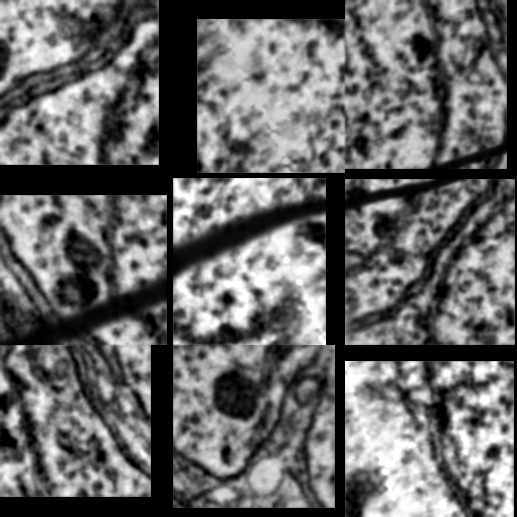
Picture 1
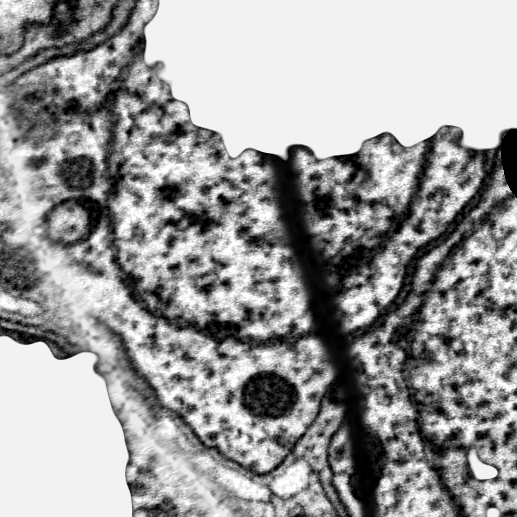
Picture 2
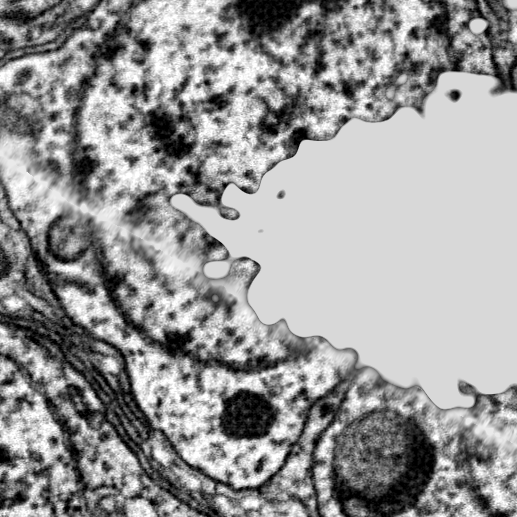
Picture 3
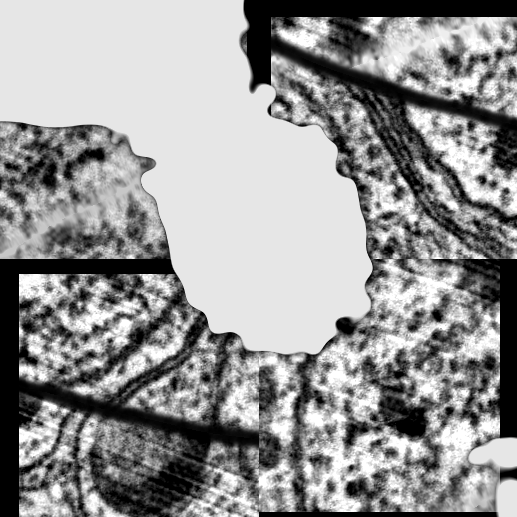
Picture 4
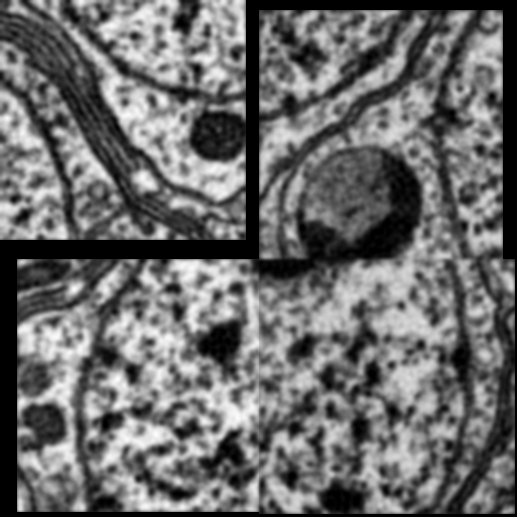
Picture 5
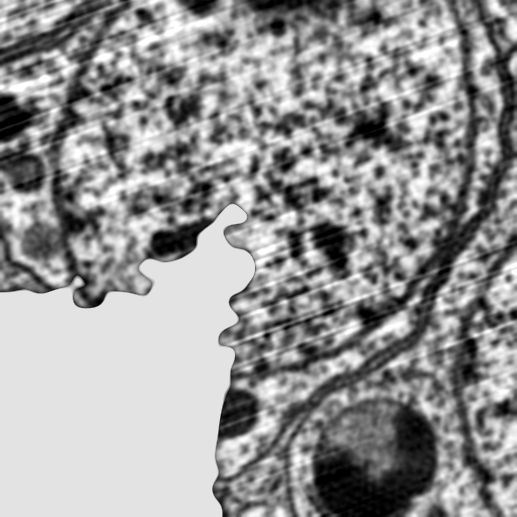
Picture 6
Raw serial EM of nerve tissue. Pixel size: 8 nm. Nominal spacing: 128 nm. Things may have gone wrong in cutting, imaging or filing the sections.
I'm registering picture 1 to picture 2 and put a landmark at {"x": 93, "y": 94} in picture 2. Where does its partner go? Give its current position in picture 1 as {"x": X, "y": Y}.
{"x": 73, "y": 123}

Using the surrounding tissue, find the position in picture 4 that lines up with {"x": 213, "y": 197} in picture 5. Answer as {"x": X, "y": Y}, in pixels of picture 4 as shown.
{"x": 511, "y": 211}

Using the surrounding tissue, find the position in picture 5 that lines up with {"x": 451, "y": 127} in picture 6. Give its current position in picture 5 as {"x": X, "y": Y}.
{"x": 448, "y": 382}

